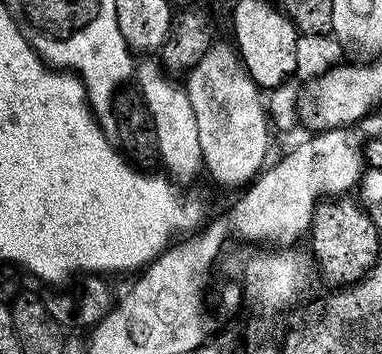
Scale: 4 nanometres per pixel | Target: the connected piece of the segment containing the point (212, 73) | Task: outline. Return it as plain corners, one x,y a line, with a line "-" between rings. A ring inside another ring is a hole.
211,46
199,58
199,62
184,77
185,93
191,98
191,106
195,110
195,123
199,129
199,150
203,150
204,171
217,184
225,188
241,190
257,179
259,173
266,167
269,156
270,117
263,103
262,89
249,77
241,67
239,58
232,47
217,48

